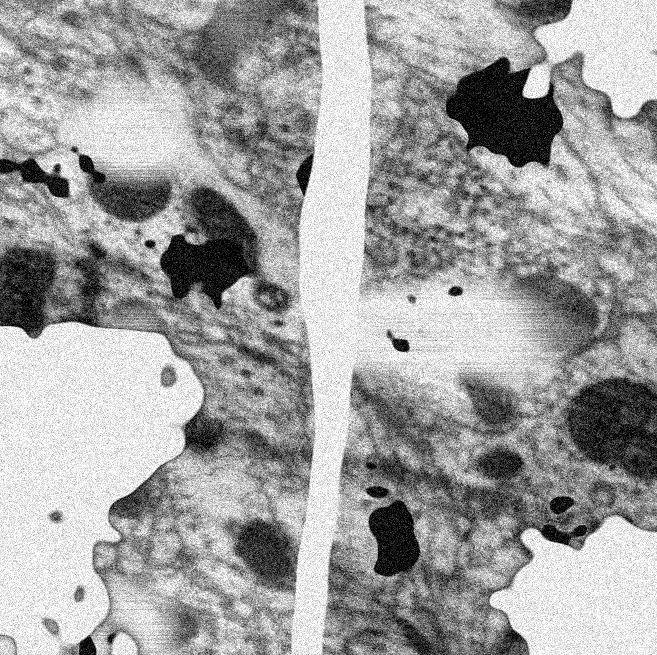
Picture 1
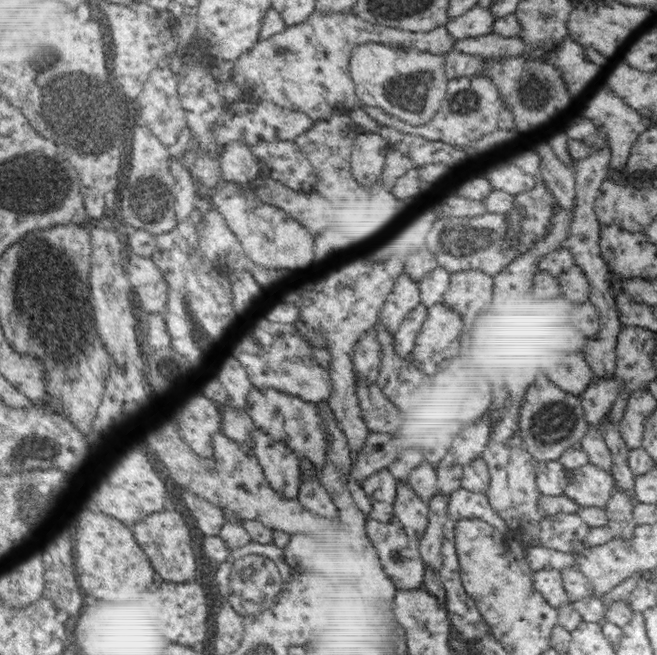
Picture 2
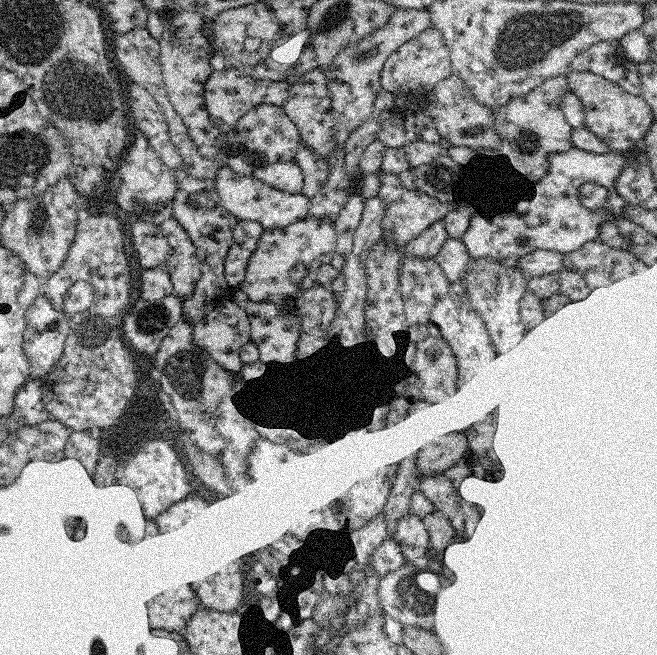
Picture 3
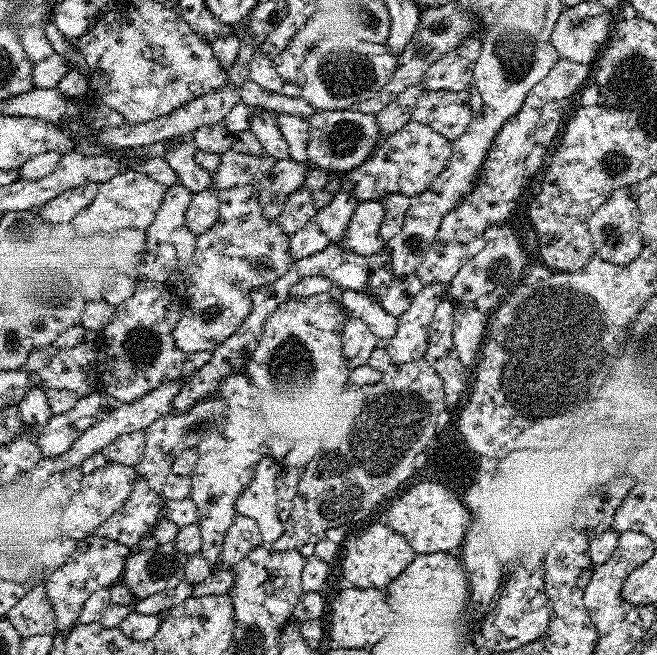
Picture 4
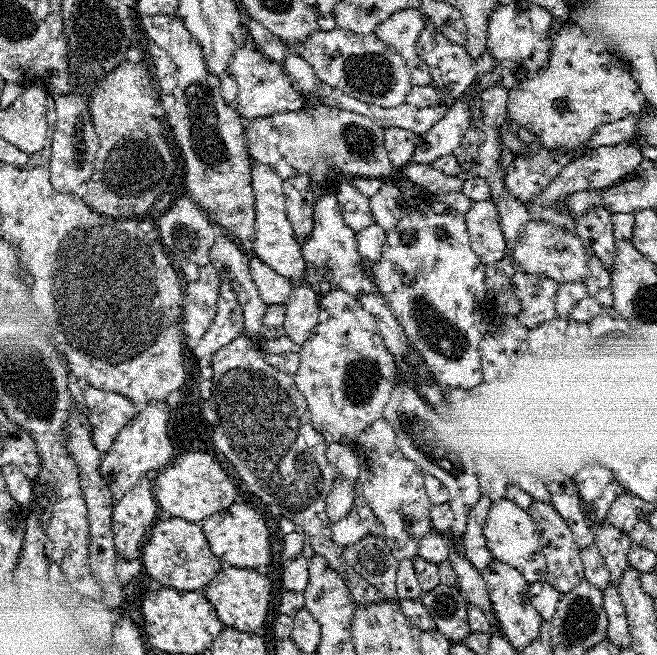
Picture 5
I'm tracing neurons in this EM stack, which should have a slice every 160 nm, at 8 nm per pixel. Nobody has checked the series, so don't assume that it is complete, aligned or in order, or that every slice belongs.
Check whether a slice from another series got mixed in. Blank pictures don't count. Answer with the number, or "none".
1

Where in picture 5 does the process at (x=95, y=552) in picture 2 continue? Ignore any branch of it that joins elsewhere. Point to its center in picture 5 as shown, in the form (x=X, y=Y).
(x=176, y=553)

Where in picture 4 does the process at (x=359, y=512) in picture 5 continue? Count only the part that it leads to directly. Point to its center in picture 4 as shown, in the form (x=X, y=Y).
(x=257, y=503)

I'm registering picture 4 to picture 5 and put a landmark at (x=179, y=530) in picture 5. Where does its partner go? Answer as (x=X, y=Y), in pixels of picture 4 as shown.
(x=428, y=558)

